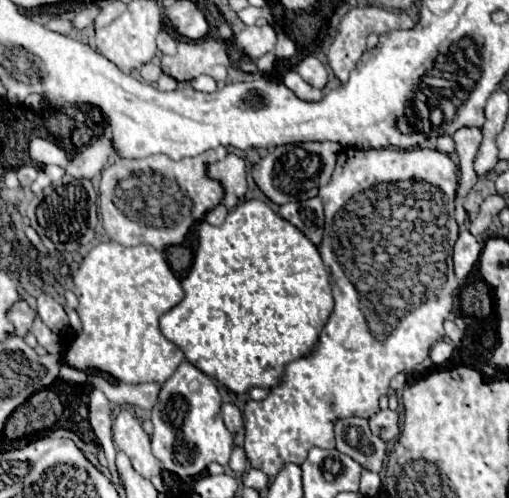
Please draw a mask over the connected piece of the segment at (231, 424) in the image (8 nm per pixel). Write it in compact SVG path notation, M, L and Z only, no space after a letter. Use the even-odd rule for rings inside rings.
M223 403L221 413L223 413L225 427L235 435L243 427L243 415L241 415L241 411L233 403Z

